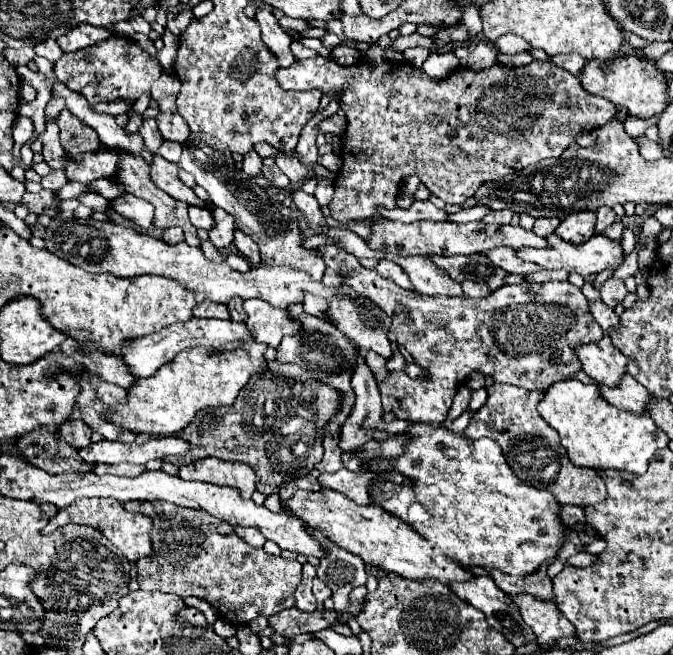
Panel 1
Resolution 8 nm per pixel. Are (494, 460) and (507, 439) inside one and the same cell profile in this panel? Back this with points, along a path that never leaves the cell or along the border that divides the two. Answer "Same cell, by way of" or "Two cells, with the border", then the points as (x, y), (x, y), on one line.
Two cells, with the border (463, 434), (472, 441), (484, 437), (496, 440), (510, 469), (514, 471), (518, 479), (521, 479), (526, 485), (541, 489)

